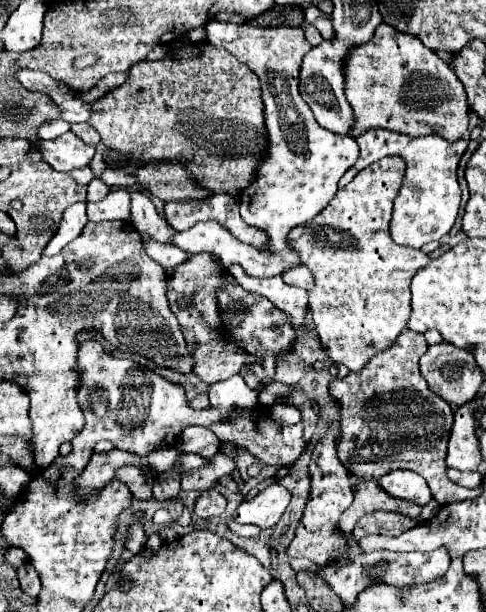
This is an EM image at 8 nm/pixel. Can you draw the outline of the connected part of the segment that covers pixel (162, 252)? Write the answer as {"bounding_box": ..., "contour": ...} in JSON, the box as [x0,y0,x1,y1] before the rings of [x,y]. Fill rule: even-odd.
{"bounding_box":[145,240,189,268],"contour":[[[147,240],[147,242],[145,242],[145,250],[147,250],[147,254],[149,254],[155,262],[159,262],[163,268],[175,268],[175,266],[183,264],[183,262],[189,258],[189,254],[183,252],[181,248],[177,248],[177,246],[173,246],[173,244],[155,242],[155,240]]]}

